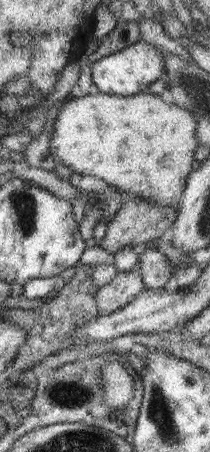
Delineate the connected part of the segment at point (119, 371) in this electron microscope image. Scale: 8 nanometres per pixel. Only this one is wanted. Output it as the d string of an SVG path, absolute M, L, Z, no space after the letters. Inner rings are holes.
M116 359L102 367L102 398L111 411L121 409L131 399L133 377Z

